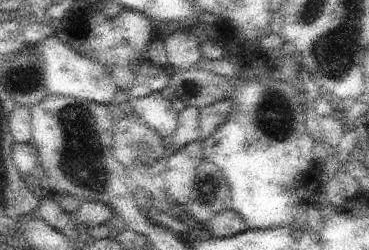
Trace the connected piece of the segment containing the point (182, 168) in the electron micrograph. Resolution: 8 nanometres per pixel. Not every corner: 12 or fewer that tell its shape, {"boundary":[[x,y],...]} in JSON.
{"boundary":[[202,140],[175,150],[165,173],[165,191],[188,203],[197,165],[206,158]]}

